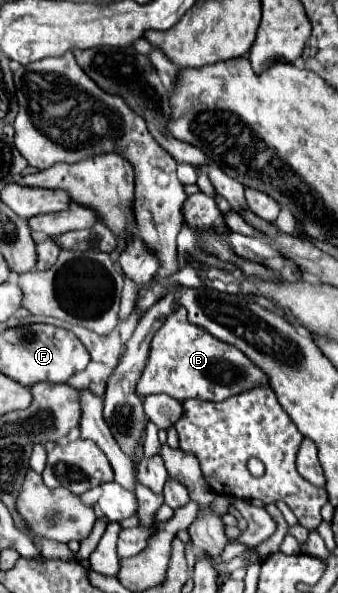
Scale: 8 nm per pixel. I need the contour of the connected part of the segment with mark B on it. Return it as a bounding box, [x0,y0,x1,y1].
[137,308,267,402]

